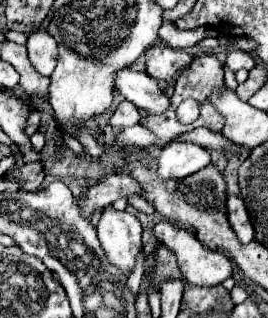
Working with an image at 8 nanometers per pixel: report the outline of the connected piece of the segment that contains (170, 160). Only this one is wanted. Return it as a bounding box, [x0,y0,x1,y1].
[158,142,210,180]

